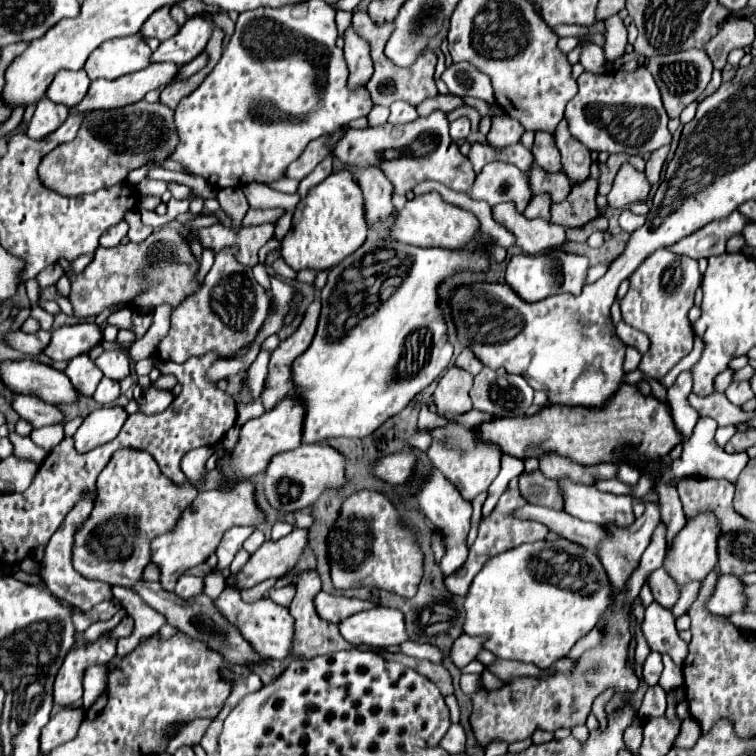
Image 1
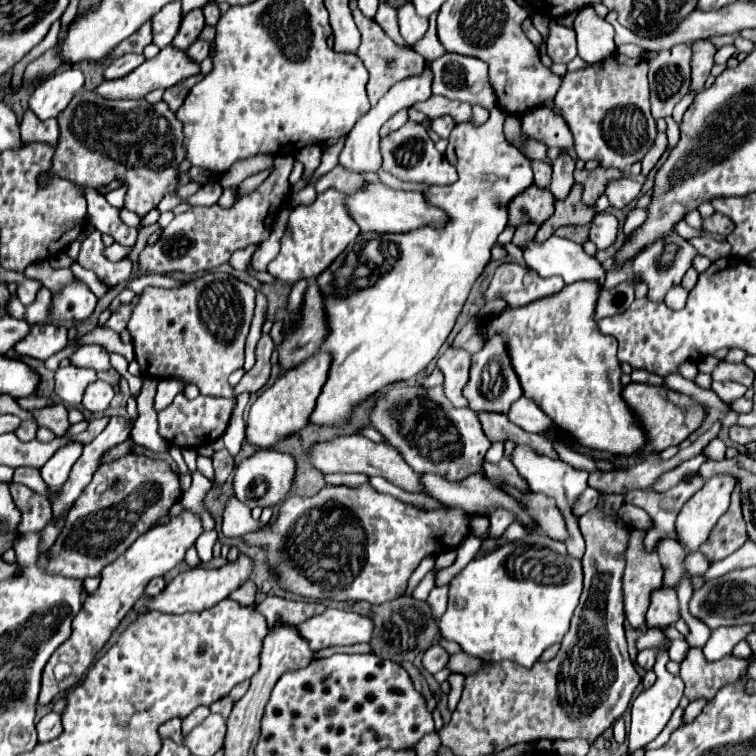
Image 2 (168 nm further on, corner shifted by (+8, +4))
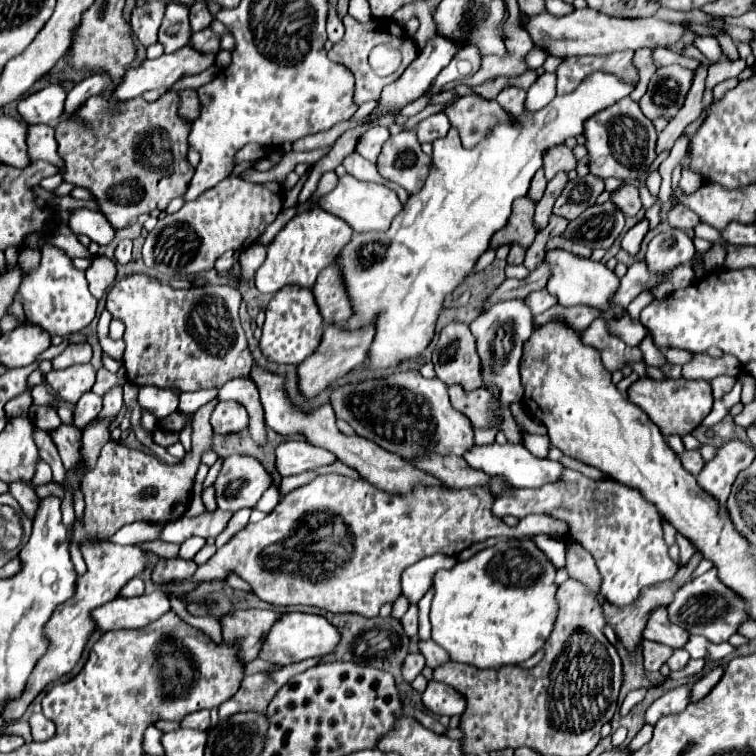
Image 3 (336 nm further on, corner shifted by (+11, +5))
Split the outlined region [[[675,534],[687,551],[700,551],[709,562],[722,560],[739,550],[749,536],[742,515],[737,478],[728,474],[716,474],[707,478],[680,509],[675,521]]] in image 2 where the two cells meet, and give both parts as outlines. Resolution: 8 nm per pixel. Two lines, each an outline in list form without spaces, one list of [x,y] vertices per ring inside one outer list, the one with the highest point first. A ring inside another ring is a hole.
[[[716,474],[707,478],[700,489],[682,506],[676,517],[675,534],[679,538],[679,543],[684,545],[687,551],[699,551],[703,542],[707,542],[712,527],[728,511],[731,494],[737,484],[737,478],[734,476]]]
[[[737,484],[731,494],[728,511],[712,527],[707,542],[703,542],[699,551],[706,560],[714,562],[739,550],[748,539],[742,515],[740,487]]]

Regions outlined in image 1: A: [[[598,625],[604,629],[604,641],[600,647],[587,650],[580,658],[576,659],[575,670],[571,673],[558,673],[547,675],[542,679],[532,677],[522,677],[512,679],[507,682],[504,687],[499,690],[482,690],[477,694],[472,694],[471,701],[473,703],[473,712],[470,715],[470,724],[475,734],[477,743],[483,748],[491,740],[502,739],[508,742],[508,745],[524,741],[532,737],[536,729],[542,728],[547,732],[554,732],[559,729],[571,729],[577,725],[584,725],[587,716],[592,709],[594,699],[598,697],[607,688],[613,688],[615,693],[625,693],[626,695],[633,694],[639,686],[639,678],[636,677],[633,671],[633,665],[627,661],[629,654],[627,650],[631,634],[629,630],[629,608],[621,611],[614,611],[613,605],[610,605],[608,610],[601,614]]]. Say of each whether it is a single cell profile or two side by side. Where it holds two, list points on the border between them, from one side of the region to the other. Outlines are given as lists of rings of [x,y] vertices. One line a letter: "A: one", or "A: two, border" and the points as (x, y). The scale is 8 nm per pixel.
A: one

